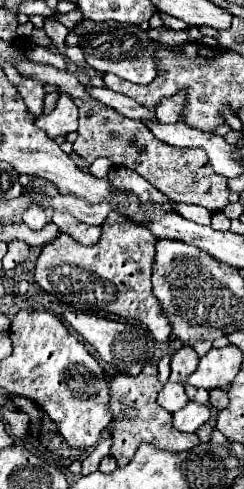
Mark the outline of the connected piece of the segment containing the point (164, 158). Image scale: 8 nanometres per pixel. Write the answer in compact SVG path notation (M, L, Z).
M96 102L96 110L90 110L90 118L84 118L82 126L78 128L78 140L74 142L74 152L92 164L96 158L106 156L114 166L126 166L136 170L142 178L154 184L160 192L168 194L172 200L198 204L208 208L210 212L222 210L228 204L228 180L216 174L208 166L208 158L204 150L188 150L176 148L162 140L158 140L146 124L138 120L124 118L116 110Z

